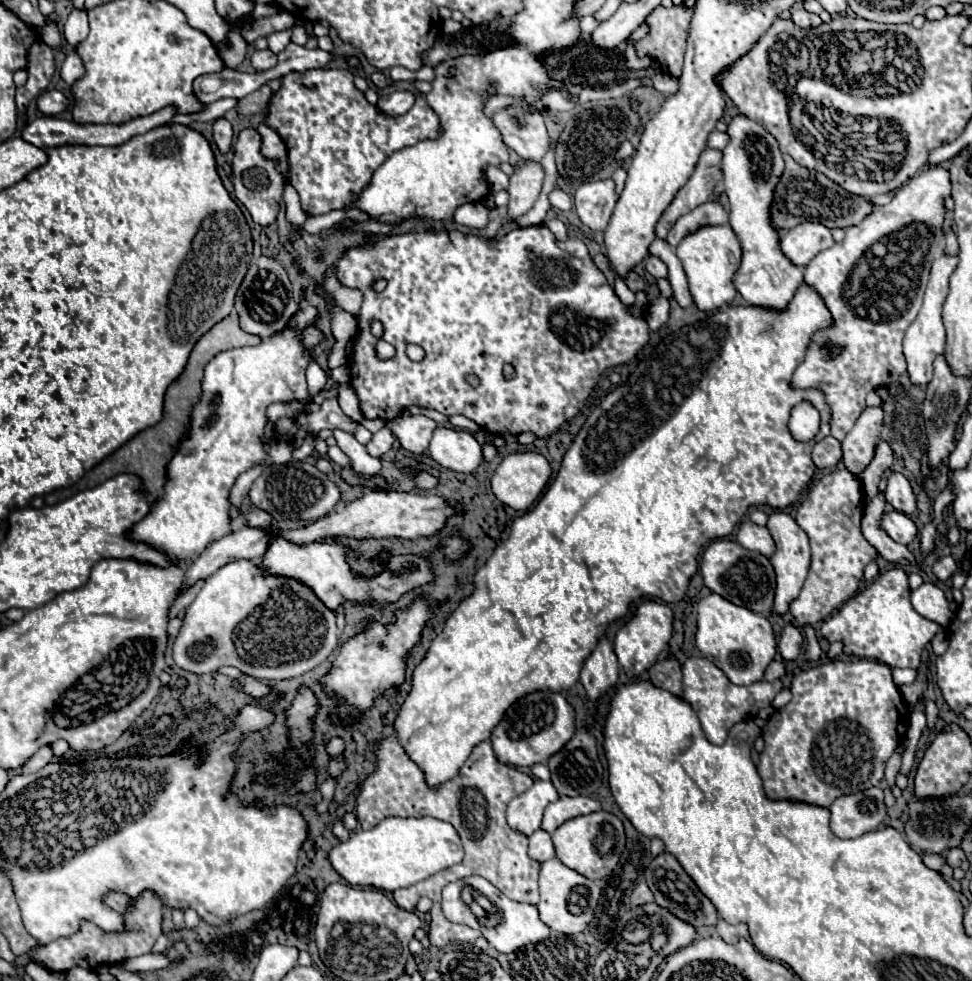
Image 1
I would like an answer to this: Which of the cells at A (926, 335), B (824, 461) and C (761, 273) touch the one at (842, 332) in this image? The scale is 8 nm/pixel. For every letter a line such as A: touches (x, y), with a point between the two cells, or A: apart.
A: touches (917, 313)
B: touches (835, 438)
C: touches (803, 275)

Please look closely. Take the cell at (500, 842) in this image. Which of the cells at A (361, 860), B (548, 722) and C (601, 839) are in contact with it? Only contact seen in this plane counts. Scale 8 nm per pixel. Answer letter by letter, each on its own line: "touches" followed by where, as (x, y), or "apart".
A: touches (433, 818)
B: touches (499, 760)
C: apart

